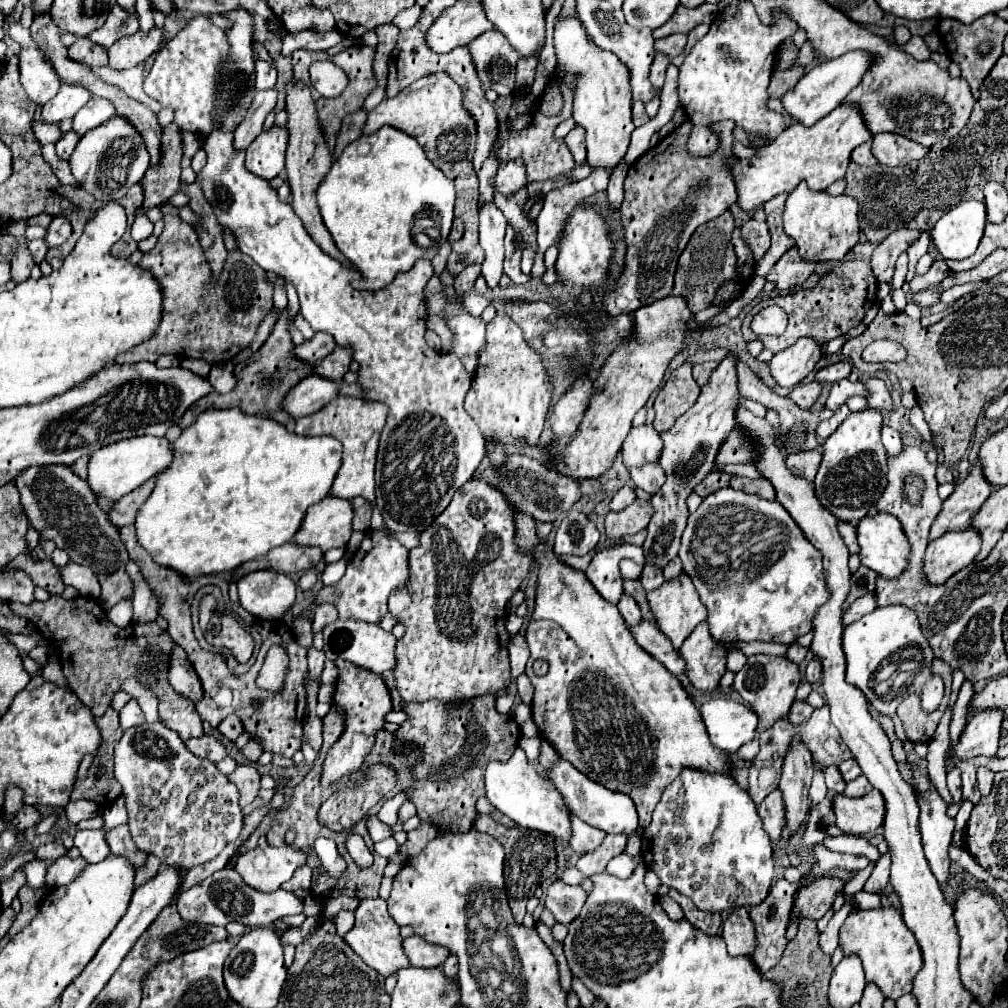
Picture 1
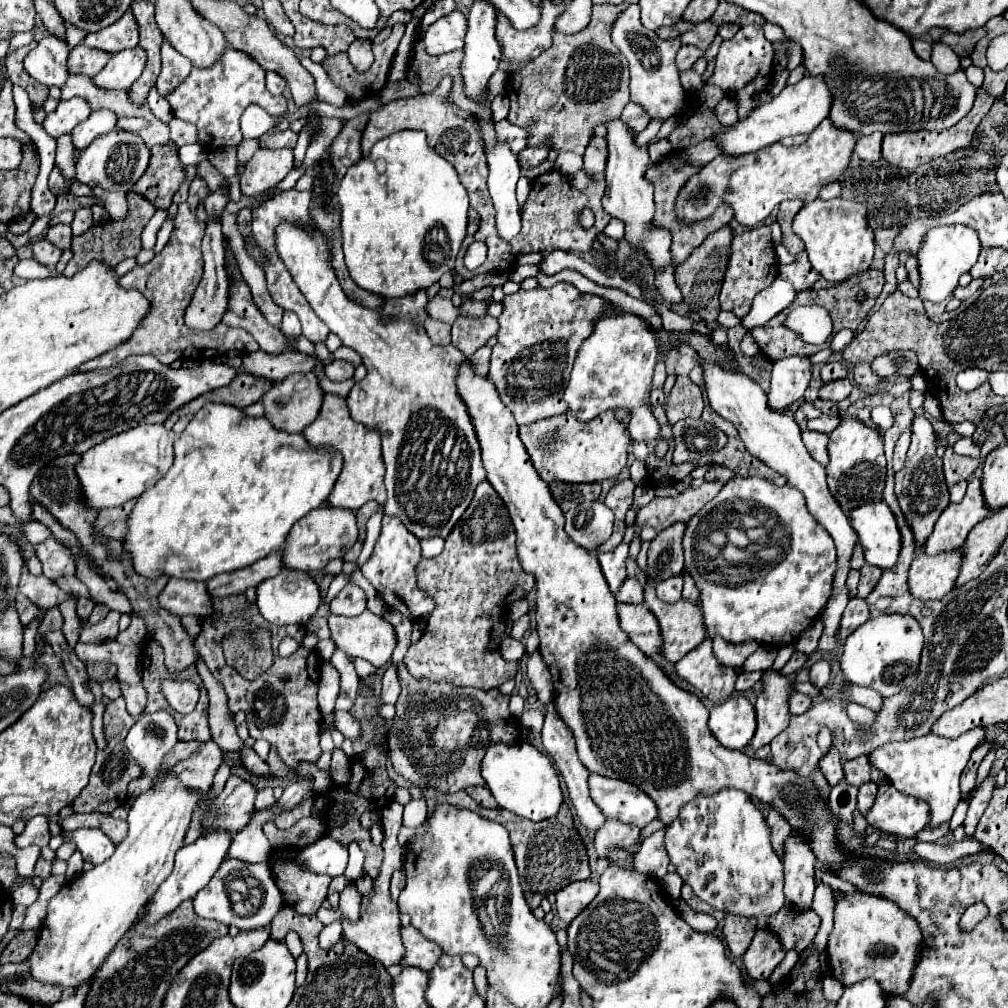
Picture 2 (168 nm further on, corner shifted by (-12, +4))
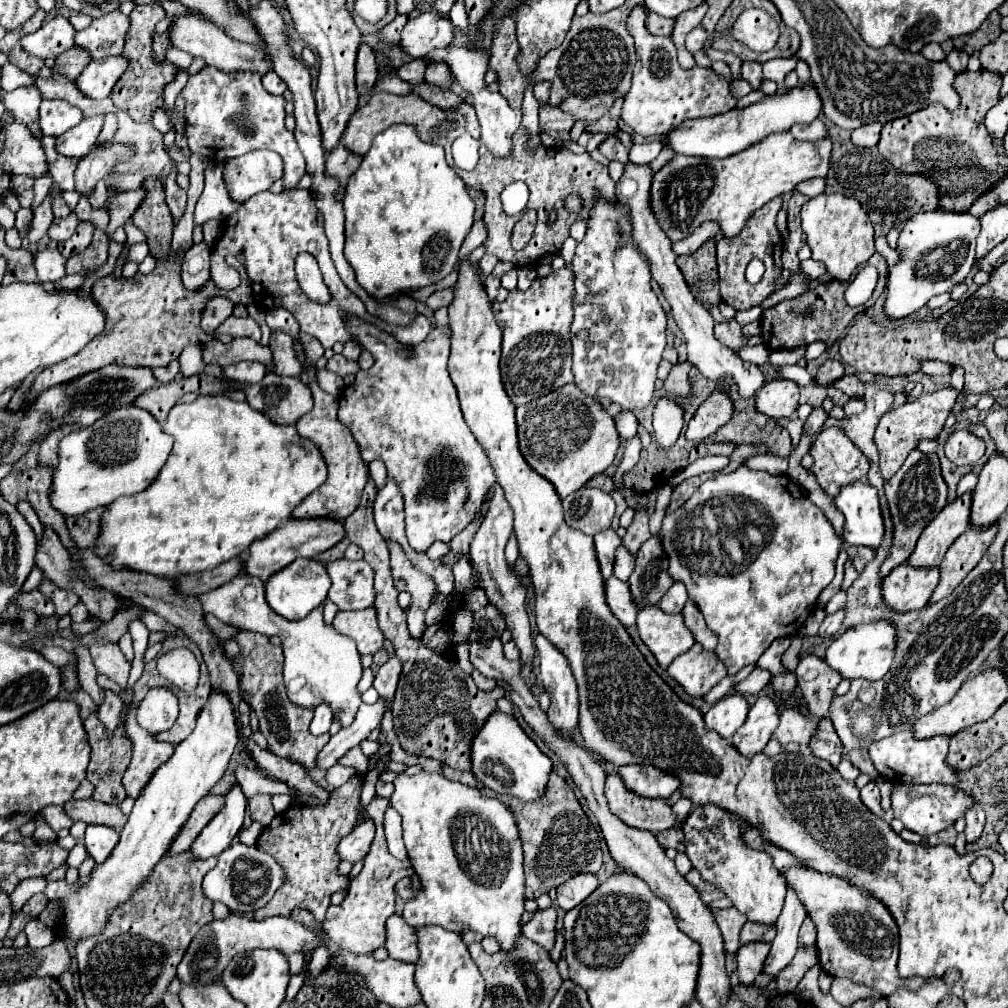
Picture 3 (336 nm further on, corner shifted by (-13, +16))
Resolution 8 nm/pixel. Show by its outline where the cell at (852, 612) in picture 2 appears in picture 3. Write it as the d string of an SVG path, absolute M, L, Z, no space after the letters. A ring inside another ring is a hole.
M843 610L825 616L825 620L823 620L817 636L819 636L819 638L829 638L829 636L839 634L839 632L841 632L841 622L843 622Z

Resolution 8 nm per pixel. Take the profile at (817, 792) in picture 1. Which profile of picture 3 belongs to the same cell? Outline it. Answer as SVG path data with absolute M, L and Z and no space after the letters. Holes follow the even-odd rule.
M809 654L801 658L797 670L797 686L803 692L807 708L813 716L828 716L833 690L843 680L835 670L831 670L821 658Z

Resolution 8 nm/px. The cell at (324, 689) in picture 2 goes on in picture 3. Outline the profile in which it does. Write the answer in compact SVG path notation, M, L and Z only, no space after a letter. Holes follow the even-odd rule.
M319 704L319 708L315 710L315 716L313 716L313 722L311 722L311 734L315 734L315 736L327 734L331 722L333 722L333 714L331 714L329 706Z

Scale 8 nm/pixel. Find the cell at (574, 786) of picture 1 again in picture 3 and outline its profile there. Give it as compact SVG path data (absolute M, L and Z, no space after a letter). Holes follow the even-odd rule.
M645 764L621 766L619 776L629 790L645 798L669 798L679 788L679 780L675 780L675 776L667 776L667 772L659 772L659 768Z

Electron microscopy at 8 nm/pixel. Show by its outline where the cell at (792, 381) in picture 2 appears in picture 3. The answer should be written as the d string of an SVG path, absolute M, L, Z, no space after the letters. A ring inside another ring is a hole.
M773 380L757 392L755 408L773 420L787 420L799 402L799 386L793 380Z

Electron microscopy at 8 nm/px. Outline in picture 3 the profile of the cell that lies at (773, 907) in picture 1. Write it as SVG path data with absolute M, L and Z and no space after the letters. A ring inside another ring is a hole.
M755 942L755 944L747 944L747 946L739 948L739 952L737 952L737 976L739 976L741 984L749 986L755 980L755 976L763 970L763 964L765 964L769 950L771 950L771 946L763 944L763 942Z

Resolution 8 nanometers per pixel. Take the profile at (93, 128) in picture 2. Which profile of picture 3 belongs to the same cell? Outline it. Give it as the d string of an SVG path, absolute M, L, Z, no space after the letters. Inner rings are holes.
M103 116L85 118L79 122L79 126L67 130L55 140L55 150L67 158L83 158L93 148L101 128L103 128Z

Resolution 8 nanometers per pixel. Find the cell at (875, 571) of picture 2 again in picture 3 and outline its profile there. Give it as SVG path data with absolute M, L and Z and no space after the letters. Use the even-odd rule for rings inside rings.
M847 546L845 548L849 558L853 560L853 566L857 572L861 572L861 568L865 568L865 564L875 556L875 550L867 548L867 546Z

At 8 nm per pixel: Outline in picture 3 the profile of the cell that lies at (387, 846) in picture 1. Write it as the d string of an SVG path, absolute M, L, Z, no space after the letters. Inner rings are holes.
M371 818L359 822L355 826L355 830L345 836L339 844L339 856L341 860L349 860L349 862L359 862L367 856L369 848L371 848L371 840L375 836L375 824Z

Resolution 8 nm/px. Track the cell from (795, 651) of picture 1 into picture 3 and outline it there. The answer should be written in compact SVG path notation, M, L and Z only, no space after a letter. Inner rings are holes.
M755 668L743 682L737 682L733 686L733 690L739 692L739 694L759 694L767 686L769 678L771 678L771 672Z

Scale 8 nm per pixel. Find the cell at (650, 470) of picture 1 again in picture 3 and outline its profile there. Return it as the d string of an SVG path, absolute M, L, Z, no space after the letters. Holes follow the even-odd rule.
M619 412L615 418L615 426L617 426L617 432L623 440L627 438L633 438L637 434L637 418L633 412Z

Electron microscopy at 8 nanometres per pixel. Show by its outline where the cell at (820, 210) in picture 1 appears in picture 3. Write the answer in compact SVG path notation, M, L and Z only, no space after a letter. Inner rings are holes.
M819 194L801 208L801 218L803 232L807 234L807 246L811 248L811 258L823 262L835 280L847 282L857 266L867 262L875 252L873 224L855 198L841 194Z

